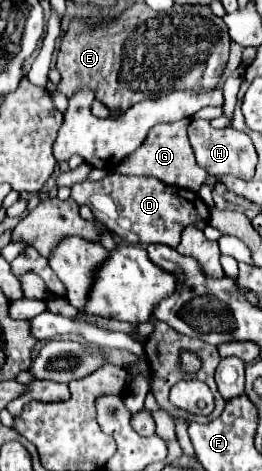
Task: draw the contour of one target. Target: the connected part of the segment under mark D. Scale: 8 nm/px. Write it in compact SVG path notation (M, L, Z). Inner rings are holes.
M113 173L107 175L105 181L75 183L71 189L71 199L75 199L79 205L87 205L97 221L101 221L111 233L119 235L129 243L141 247L147 247L151 243L177 247L181 231L185 227L193 225L205 229L205 225L209 223L209 207L195 191L165 185L155 177L137 177L137 175Z

